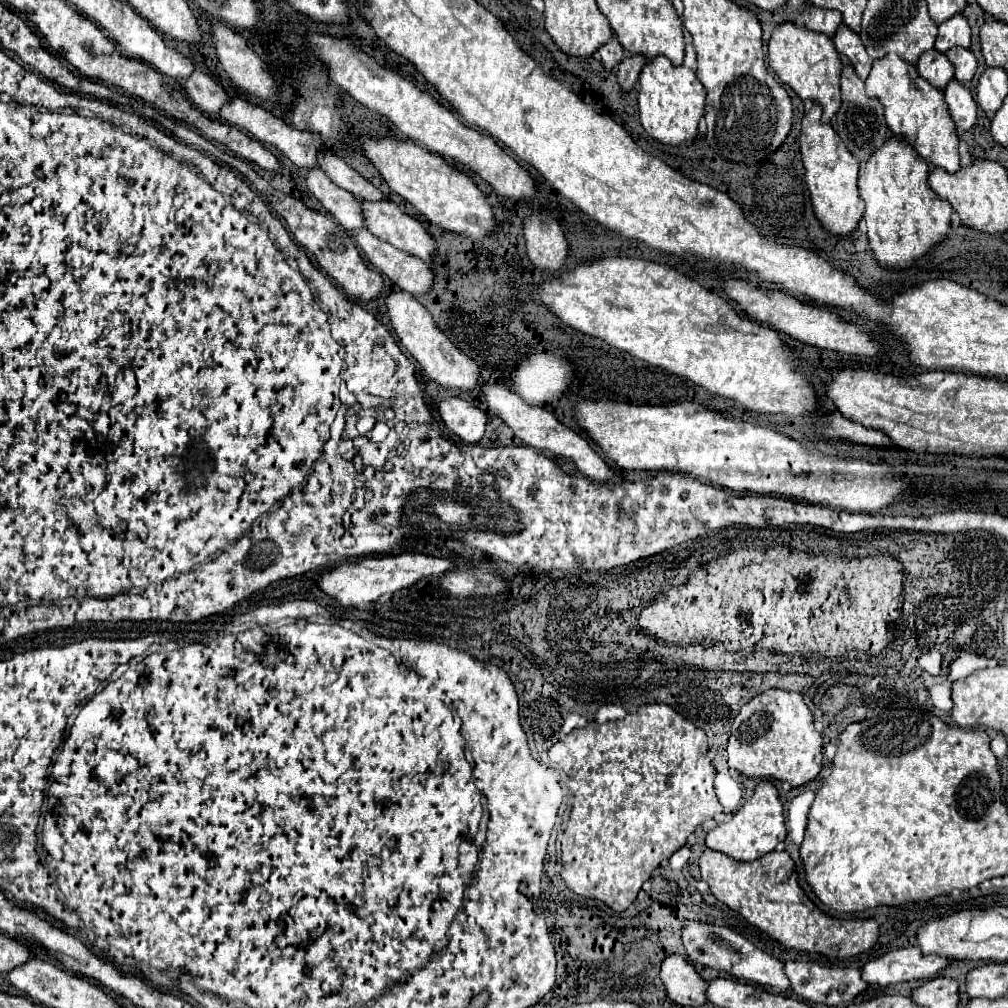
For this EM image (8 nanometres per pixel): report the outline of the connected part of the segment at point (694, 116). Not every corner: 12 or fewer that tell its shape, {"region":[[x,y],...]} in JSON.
{"region":[[658,55],[638,85],[640,123],[668,145],[698,133],[696,73]]}

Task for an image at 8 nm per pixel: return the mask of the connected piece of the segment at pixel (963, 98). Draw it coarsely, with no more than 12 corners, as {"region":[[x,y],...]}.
{"region":[[956,79],[944,89],[956,127],[976,123],[978,105],[970,89]]}

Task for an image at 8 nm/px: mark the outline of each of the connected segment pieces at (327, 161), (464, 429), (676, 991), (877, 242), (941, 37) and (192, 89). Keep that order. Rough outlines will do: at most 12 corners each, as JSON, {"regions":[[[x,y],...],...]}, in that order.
{"regions":[[[320,153],[320,169],[364,201],[388,199],[340,157]],[[466,399],[438,405],[446,427],[466,443],[484,437],[486,413]],[[666,955],[660,979],[674,1003],[706,1003],[706,981],[682,955]],[[902,139],[860,169],[878,263],[908,267],[950,229],[952,207]],[[964,13],[938,25],[934,49],[946,53],[954,45],[970,45]],[[202,71],[182,85],[194,105],[218,117],[230,103],[226,89]]]}

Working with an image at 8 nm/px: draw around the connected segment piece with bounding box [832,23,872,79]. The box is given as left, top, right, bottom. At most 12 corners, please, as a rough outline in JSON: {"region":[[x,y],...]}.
{"region":[[838,27],[834,41],[838,53],[866,79],[872,63],[860,35]]}

